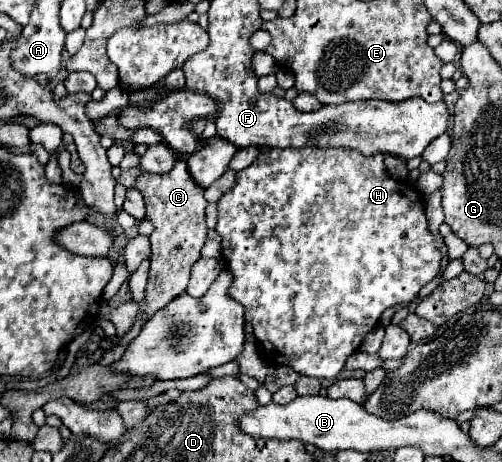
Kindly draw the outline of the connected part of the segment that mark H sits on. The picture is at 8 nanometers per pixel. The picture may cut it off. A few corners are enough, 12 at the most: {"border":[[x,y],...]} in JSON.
{"border":[[264,149],[216,231],[270,361],[334,379],[440,271],[382,153]]}

